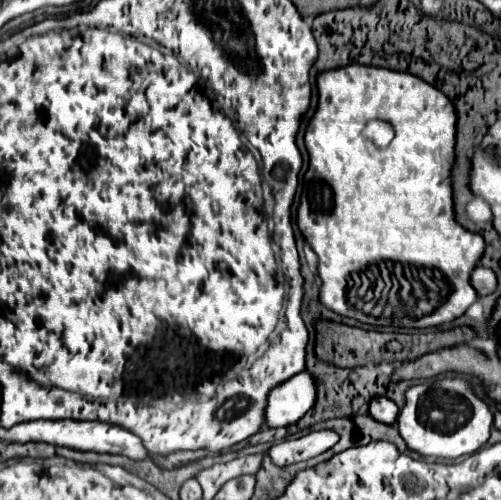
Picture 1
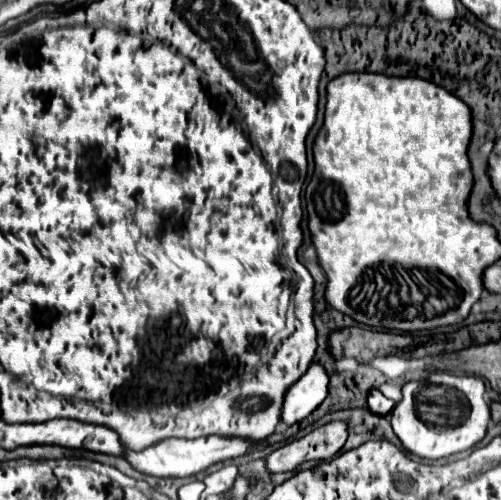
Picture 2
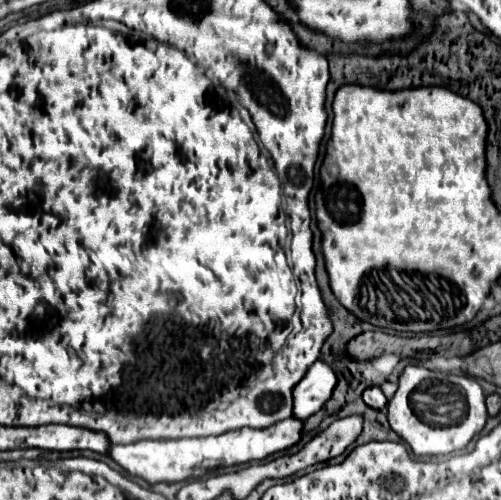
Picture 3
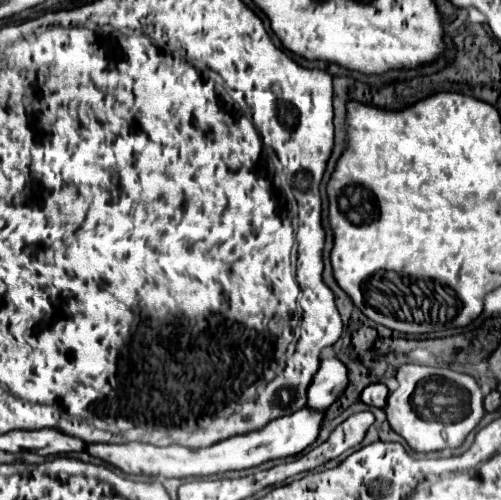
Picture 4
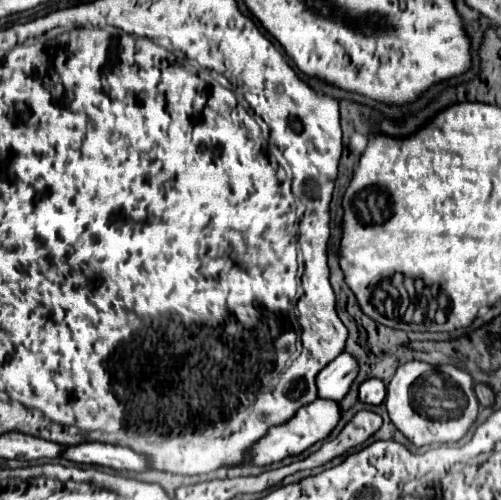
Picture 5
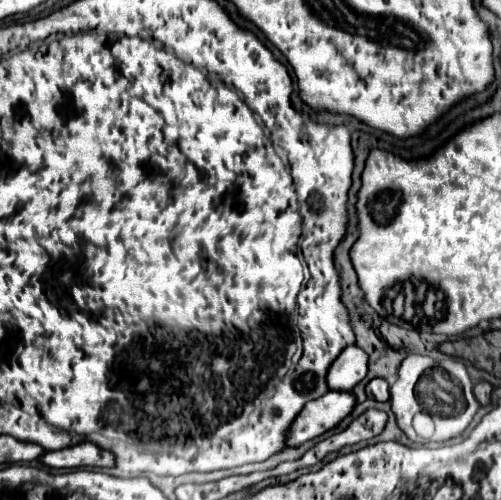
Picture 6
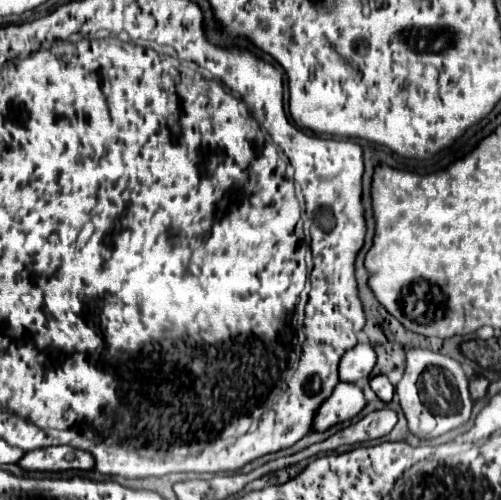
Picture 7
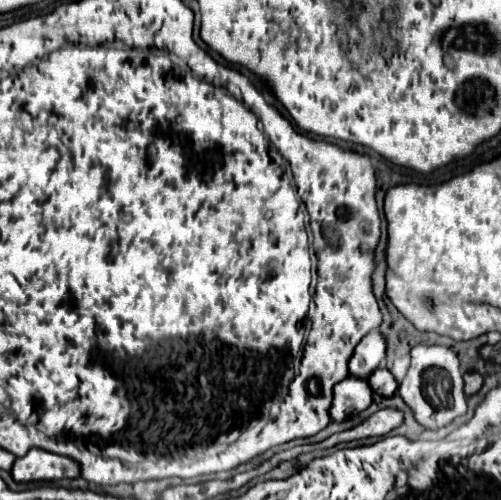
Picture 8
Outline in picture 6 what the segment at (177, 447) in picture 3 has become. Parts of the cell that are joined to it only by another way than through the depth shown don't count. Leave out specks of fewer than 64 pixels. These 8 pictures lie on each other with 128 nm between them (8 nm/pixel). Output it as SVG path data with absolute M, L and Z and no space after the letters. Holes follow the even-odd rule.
M330 390L328 396L312 400L312 404L304 406L304 412L300 412L296 424L292 424L292 432L288 432L288 446L300 446L338 426L338 422L346 418L354 406L356 396L352 392ZM92 442L76 444L72 448L62 448L56 452L44 452L38 460L50 468L110 468L114 466L112 452L96 448L96 444Z

